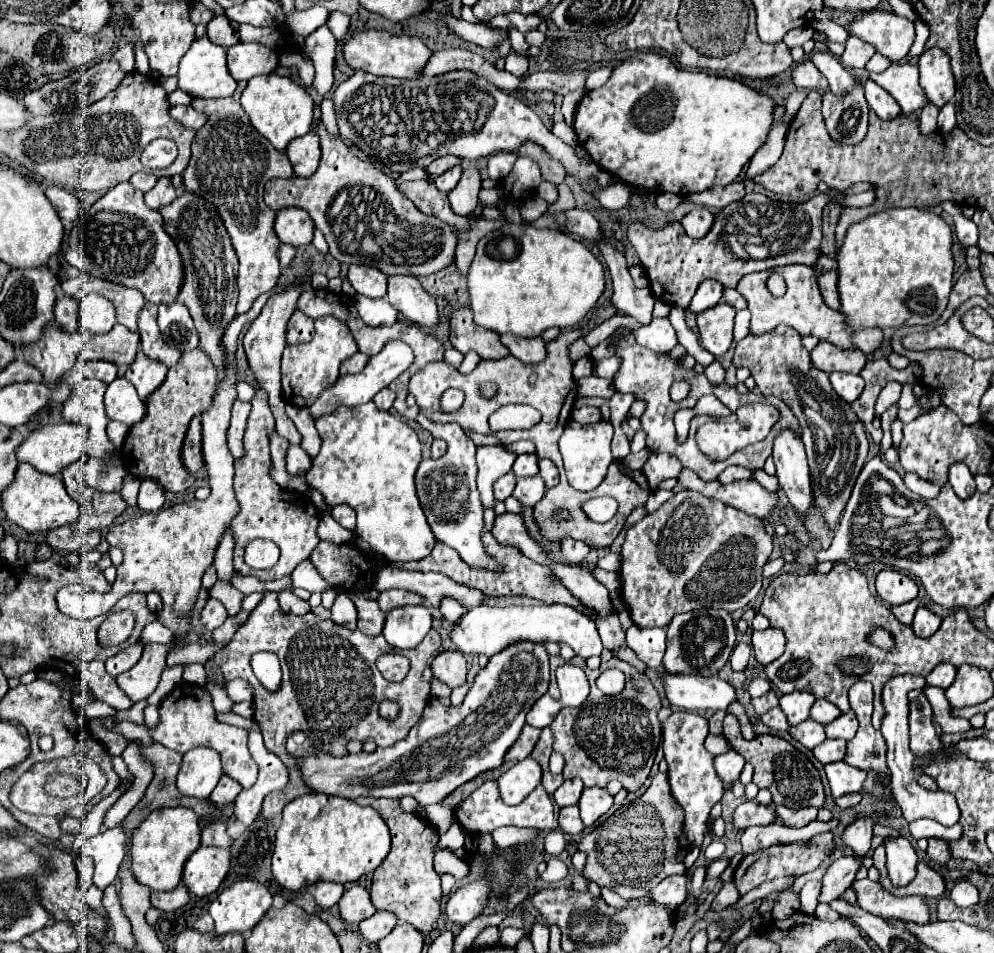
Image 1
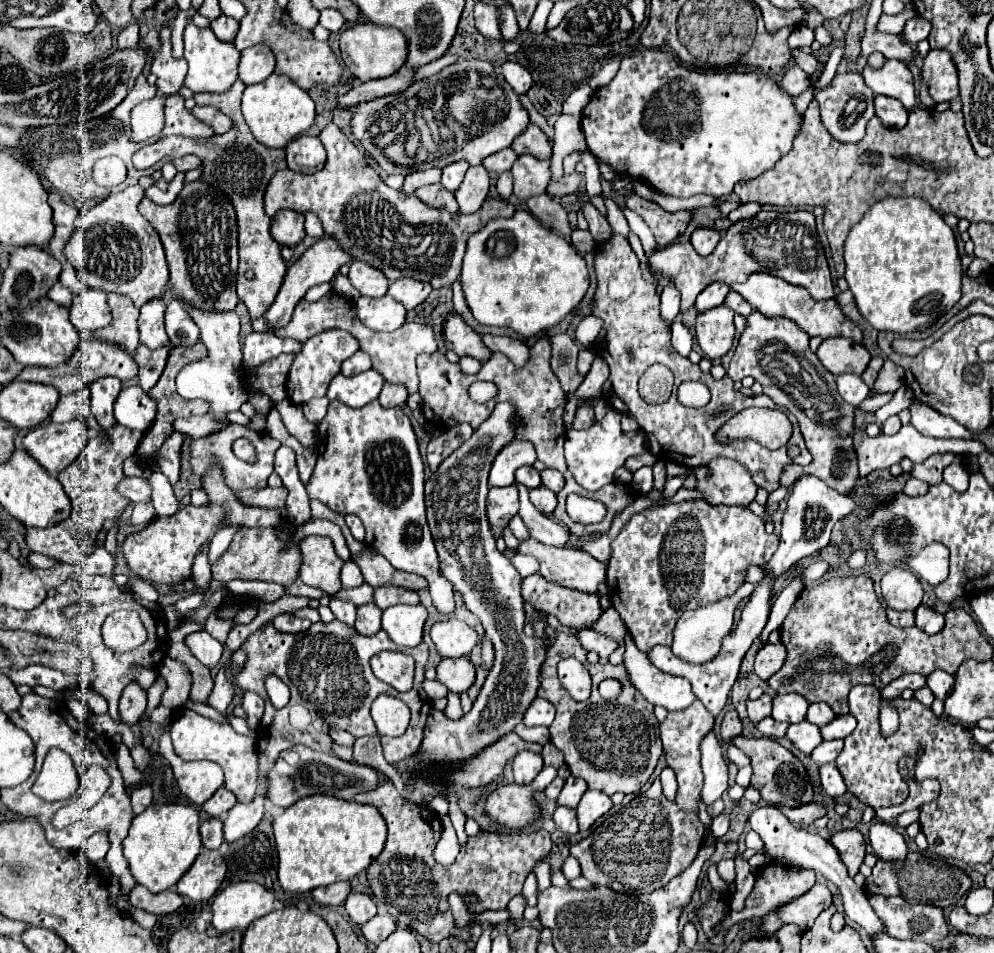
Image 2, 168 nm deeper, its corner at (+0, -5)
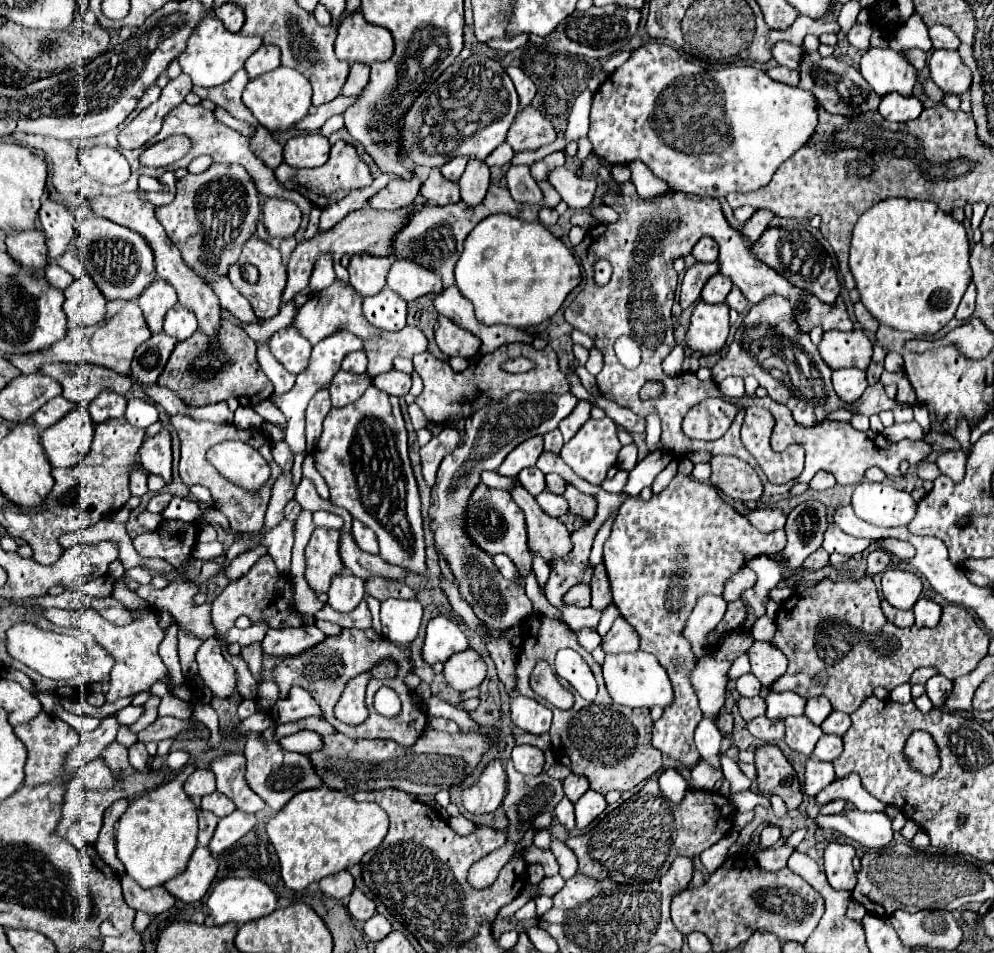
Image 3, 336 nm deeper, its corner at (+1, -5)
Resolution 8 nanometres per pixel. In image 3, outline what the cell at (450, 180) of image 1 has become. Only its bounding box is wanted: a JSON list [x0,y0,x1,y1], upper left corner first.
[441,156,467,180]

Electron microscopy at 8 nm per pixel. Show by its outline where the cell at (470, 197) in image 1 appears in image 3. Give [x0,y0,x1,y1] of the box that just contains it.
[459,156,489,206]

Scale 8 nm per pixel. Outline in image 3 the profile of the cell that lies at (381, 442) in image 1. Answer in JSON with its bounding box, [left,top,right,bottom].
[313,384,425,572]

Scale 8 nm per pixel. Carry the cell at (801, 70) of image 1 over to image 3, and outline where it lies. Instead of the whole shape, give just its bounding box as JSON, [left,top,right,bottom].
[767,66,799,86]

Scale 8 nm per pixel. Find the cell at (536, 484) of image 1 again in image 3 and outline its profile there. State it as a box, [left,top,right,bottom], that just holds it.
[537,490,569,518]

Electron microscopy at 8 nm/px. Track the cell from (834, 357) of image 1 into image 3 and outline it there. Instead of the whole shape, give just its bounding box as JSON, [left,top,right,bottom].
[819,330,873,370]

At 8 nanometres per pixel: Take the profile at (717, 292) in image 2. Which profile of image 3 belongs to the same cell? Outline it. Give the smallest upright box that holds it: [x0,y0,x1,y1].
[701,274,731,304]

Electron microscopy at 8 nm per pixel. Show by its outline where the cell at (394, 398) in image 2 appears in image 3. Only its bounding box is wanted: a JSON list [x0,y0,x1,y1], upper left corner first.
[373,370,411,398]

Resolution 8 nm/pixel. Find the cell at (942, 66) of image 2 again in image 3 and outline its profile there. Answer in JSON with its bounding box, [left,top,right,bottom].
[929,50,971,96]

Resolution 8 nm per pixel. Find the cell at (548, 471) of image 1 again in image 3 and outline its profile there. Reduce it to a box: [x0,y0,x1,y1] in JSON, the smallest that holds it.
[547,474,565,494]

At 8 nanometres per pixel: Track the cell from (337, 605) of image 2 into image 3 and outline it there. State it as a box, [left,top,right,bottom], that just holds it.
[327,574,365,612]

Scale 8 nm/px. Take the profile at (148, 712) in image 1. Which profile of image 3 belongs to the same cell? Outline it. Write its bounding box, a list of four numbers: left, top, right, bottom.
[183,768,215,798]

